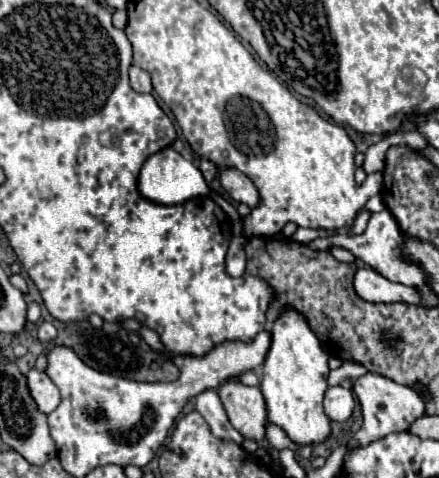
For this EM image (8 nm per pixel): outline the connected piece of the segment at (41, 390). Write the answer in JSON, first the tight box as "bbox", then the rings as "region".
{"bbox":[28,369,60,415],"region":[[[38,369],[28,371],[28,391],[36,401],[36,407],[46,415],[60,405],[60,391],[44,371]]]}

